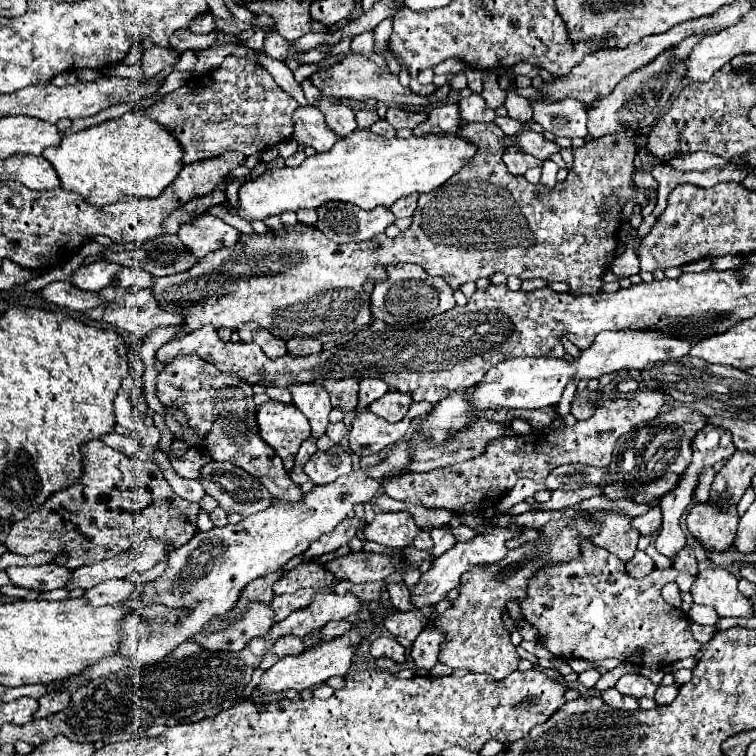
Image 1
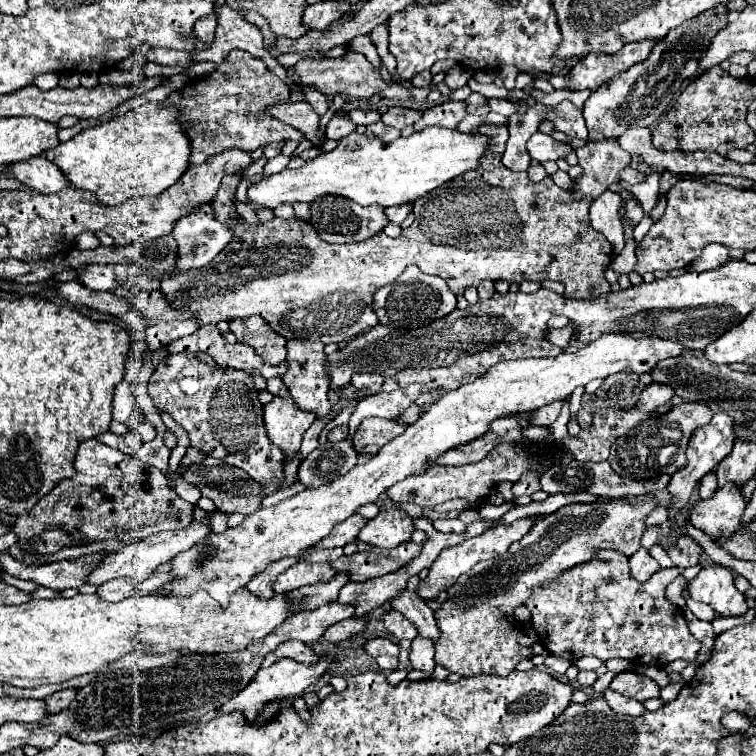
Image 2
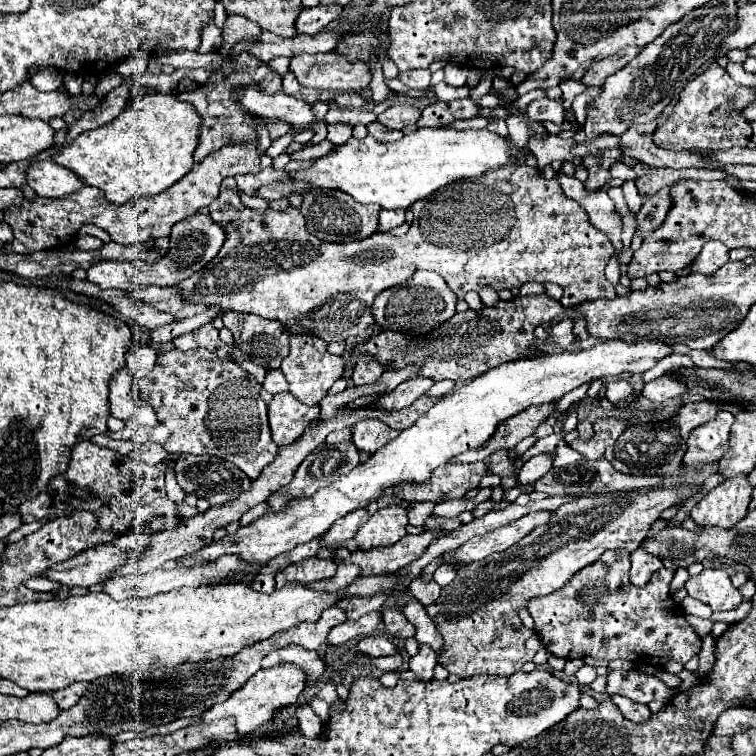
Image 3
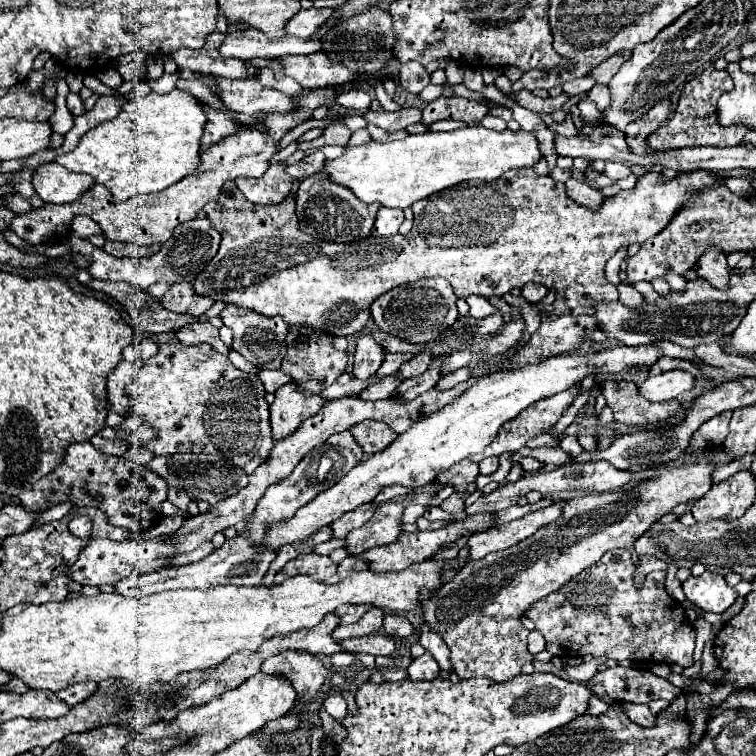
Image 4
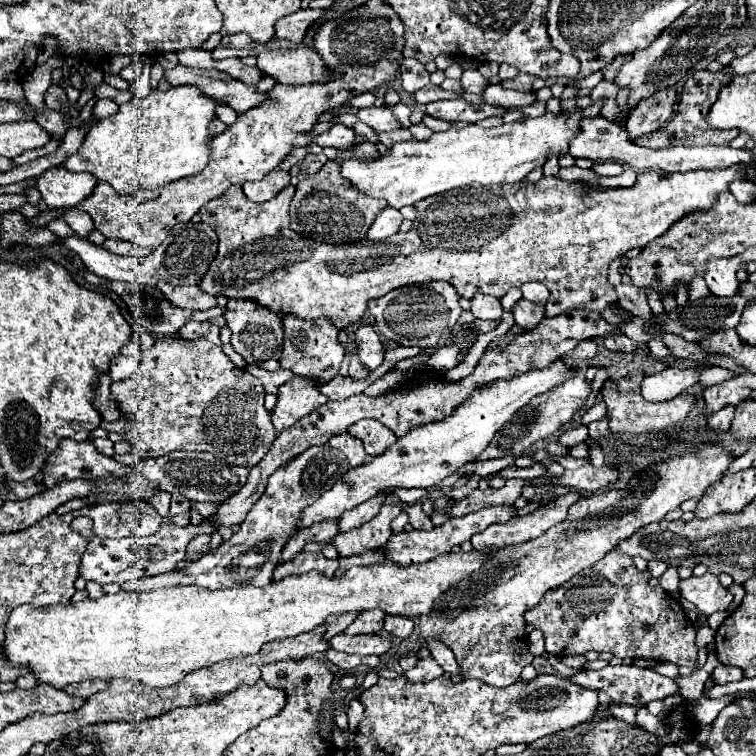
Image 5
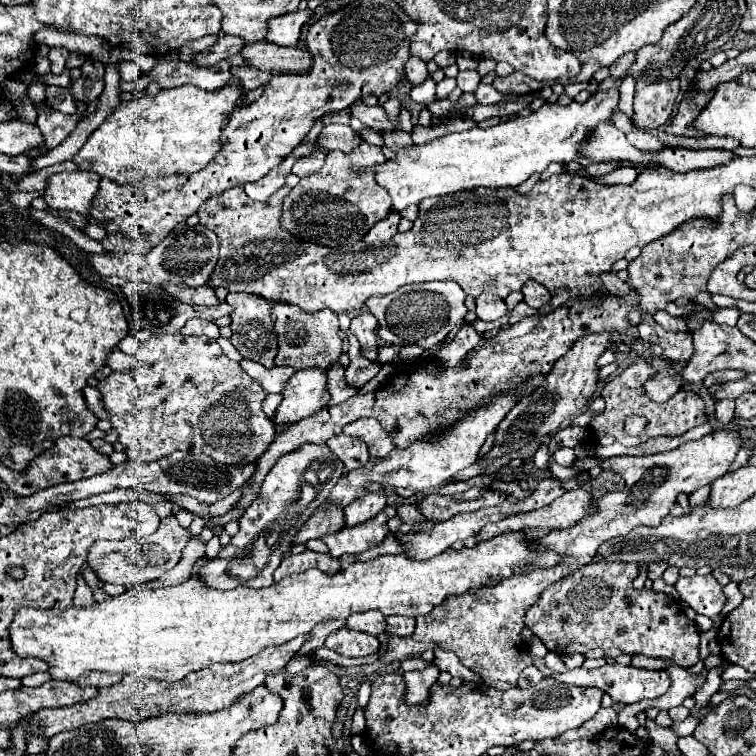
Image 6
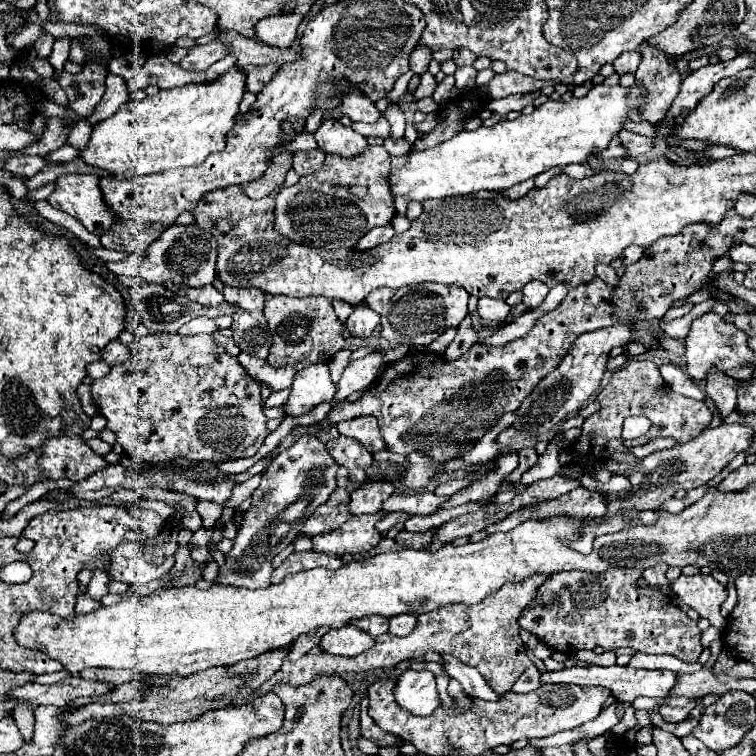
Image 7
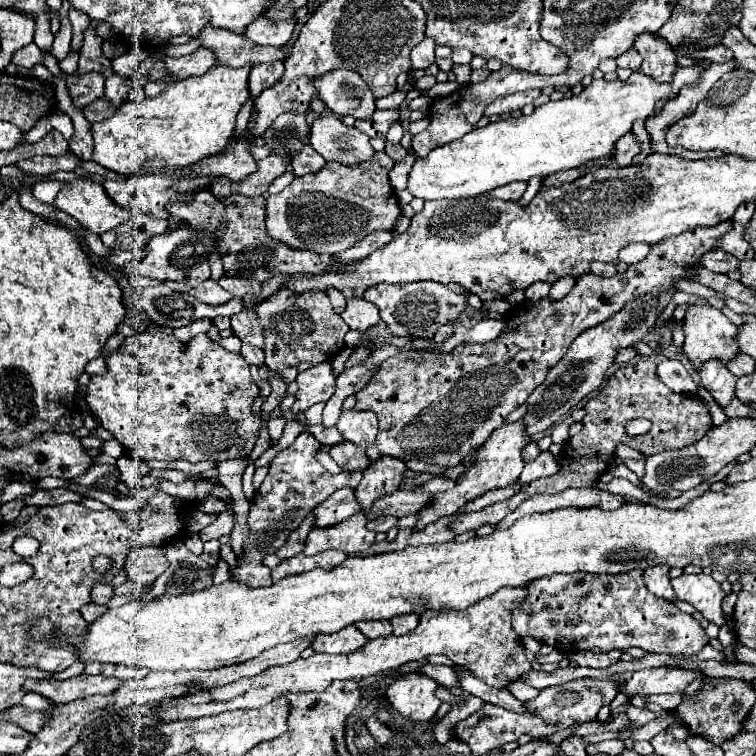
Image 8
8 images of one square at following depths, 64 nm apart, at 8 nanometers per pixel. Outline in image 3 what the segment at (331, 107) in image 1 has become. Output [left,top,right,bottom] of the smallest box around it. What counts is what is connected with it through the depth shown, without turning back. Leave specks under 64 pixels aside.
[328,124,352,146]

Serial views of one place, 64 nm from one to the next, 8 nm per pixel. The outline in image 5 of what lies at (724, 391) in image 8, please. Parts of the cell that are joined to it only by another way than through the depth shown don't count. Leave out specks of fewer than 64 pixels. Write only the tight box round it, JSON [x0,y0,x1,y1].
[706,408,734,432]

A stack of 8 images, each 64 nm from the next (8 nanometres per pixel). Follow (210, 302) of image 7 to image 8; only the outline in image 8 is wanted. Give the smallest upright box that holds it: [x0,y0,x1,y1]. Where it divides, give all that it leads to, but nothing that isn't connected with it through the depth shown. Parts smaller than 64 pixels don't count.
[188,280,232,304]

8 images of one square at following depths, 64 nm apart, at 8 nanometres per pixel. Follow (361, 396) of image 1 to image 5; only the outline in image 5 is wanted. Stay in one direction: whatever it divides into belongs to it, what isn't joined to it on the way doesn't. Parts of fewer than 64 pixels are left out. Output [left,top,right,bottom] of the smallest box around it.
[356,324,384,372]

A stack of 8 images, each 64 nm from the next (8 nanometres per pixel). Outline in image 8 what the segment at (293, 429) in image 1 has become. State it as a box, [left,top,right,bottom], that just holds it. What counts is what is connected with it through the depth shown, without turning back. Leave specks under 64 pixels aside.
[292,362,336,414]

